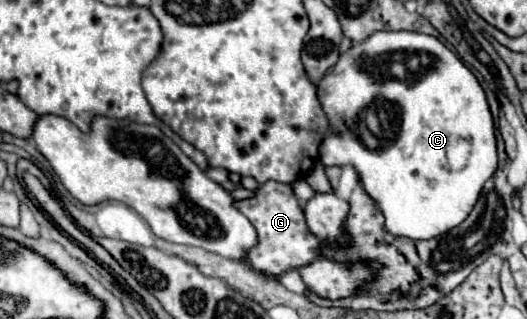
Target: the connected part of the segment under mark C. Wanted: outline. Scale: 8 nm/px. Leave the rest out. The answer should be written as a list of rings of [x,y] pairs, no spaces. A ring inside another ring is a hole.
[[[377,31],[369,35],[363,43],[351,45],[351,49],[323,75],[317,83],[317,99],[329,121],[329,133],[319,147],[319,161],[325,167],[351,165],[357,171],[365,193],[383,211],[385,229],[395,237],[431,239],[461,225],[471,213],[485,181],[497,169],[495,125],[485,93],[477,77],[437,37],[411,31]],[[395,49],[415,49],[421,67],[415,67],[405,81],[389,77],[379,85],[381,75],[377,59]],[[377,97],[383,97],[385,101],[383,125],[359,127],[359,113]]]

